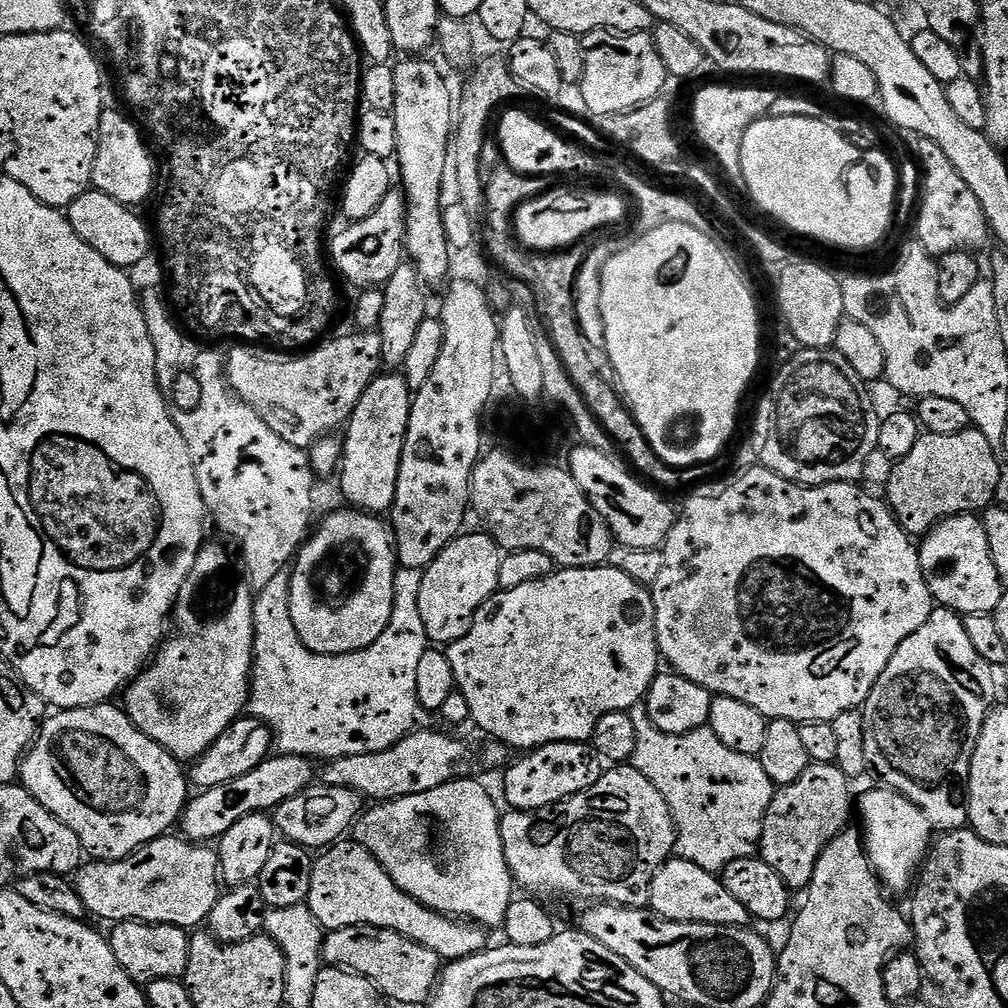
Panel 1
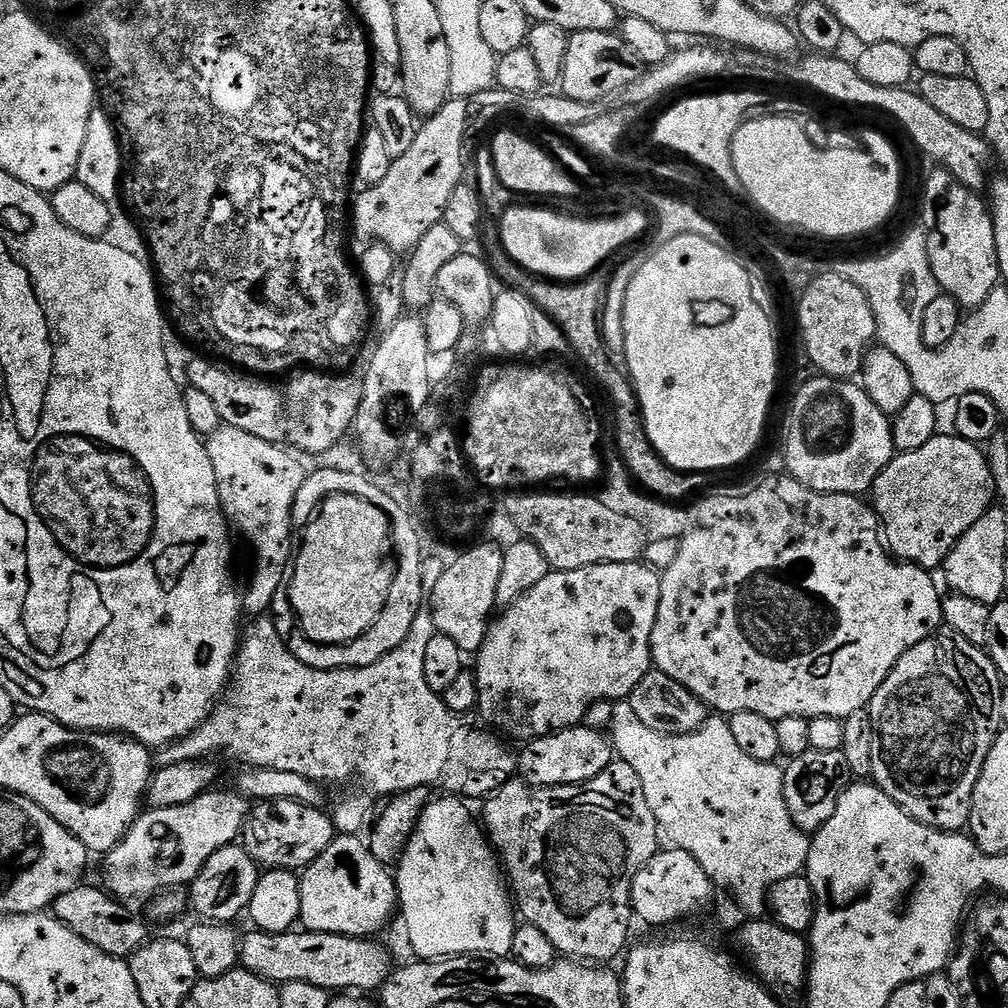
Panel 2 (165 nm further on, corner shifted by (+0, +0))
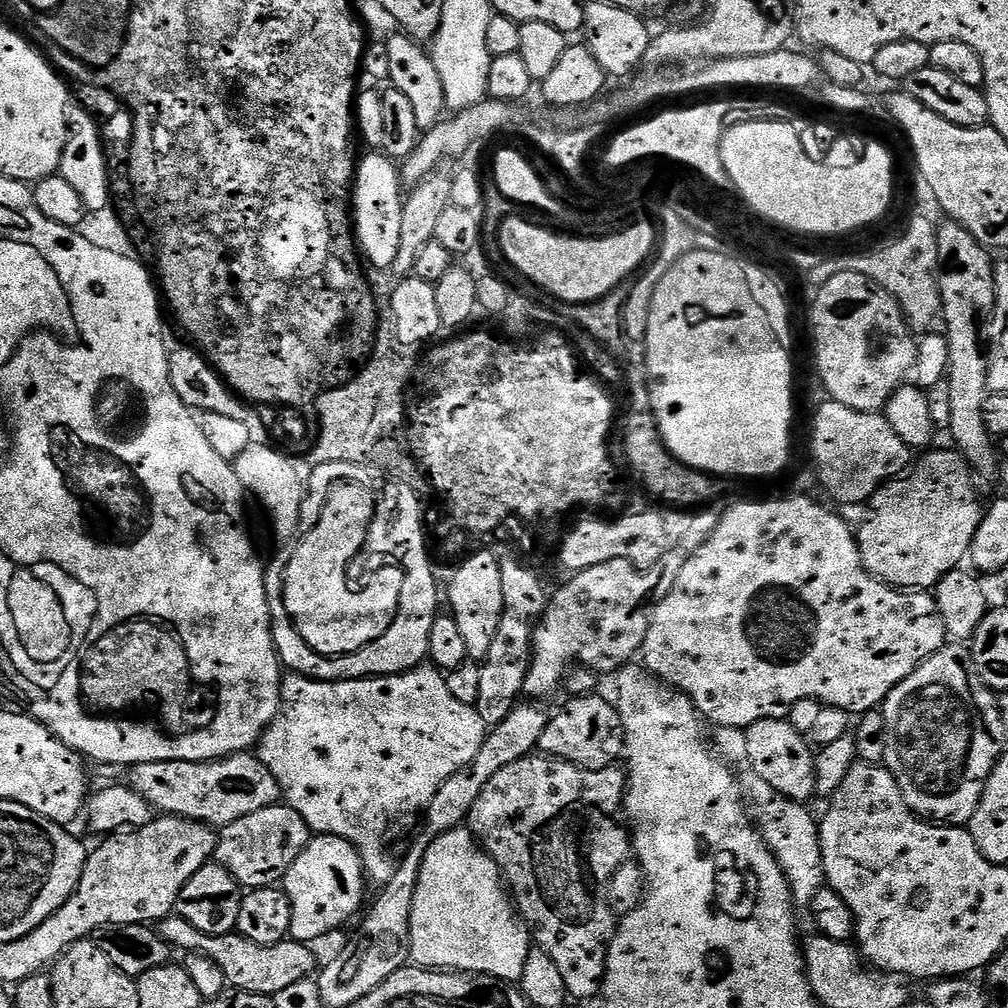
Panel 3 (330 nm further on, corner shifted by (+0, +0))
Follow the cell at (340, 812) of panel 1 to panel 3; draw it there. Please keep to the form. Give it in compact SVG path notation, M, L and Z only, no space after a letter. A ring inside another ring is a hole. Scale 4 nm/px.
M284 802L271 804L219 829L214 860L230 870L241 889L271 888L283 881L286 870L294 866L294 858L302 854L309 839L310 829L302 814L298 814Z

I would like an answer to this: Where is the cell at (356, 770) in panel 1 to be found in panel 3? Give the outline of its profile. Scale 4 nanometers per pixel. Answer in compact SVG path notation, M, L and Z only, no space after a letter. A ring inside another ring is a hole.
M235 752L232 756L223 756L221 760L202 762L146 762L135 765L131 772L131 788L142 794L142 798L146 798L157 813L197 820L216 830L225 828L230 822L238 822L238 818L246 814L254 814L254 810L279 804L282 800L274 774L266 770L259 755L248 752Z

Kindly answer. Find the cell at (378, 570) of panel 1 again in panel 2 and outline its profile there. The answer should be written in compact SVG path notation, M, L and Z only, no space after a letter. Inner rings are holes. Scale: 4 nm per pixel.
M422 563L404 564L404 576L394 580L390 586L390 598L386 598L386 606L382 614L378 614L378 622L366 630L358 638L354 638L344 648L312 648L300 632L292 632L292 612L288 612L288 596L282 590L272 603L270 612L276 621L276 629L288 641L288 649L295 654L306 666L321 668L329 672L332 668L365 668L390 654L402 642L406 642L406 634L410 634L410 626L414 626L414 618L422 611L422 603L426 600L424 583L422 582Z

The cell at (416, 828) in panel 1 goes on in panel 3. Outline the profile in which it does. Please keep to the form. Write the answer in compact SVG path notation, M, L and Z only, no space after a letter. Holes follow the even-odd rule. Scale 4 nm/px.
M461 826L443 832L426 850L410 910L410 960L433 970L480 972L495 980L519 982L530 951L530 932L522 923L502 879L500 867L480 847L471 828Z

